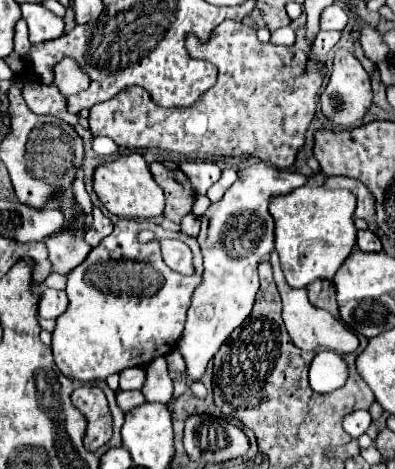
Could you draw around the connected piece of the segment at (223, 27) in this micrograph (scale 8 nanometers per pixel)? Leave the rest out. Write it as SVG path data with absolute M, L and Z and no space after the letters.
M223 21L213 33L209 43L201 43L195 37L187 39L187 49L193 57L205 59L219 67L217 85L213 85L201 99L185 109L165 109L151 103L151 97L137 85L121 91L117 97L97 103L90 109L89 129L93 137L111 137L119 149L143 149L157 147L181 155L203 153L217 157L241 157L251 155L273 167L289 169L305 143L305 133L315 115L315 95L321 87L321 63L313 53L313 41L307 39L307 29L295 31L295 43L291 47L277 47L273 43L261 43L253 27L241 21Z

